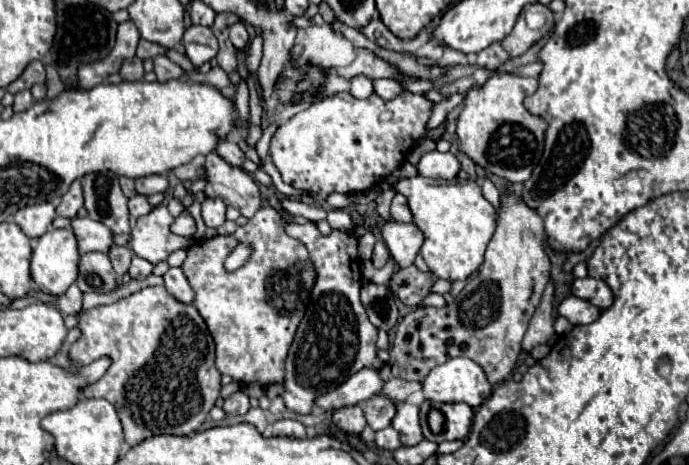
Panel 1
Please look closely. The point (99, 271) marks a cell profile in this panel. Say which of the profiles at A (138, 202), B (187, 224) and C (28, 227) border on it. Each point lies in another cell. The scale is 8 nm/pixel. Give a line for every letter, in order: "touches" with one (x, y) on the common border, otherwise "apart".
A: apart
B: apart
C: apart

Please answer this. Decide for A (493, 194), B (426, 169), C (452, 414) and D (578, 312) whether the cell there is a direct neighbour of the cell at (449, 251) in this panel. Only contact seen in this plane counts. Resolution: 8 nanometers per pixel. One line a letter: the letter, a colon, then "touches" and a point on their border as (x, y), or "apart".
A: touches (486, 198)
B: touches (436, 178)
C: apart
D: apart

